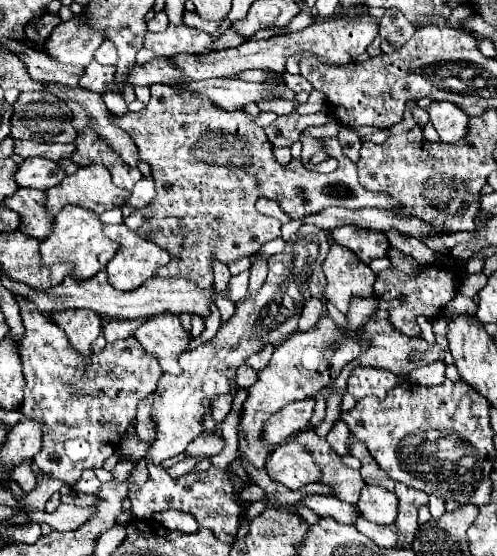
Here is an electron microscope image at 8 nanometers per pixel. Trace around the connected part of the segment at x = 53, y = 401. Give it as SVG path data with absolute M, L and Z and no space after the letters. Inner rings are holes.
M18 297L18 305L26 329L18 345L26 377L26 399L20 411L28 419L40 421L44 433L44 449L34 455L34 465L54 479L74 485L84 469L102 467L128 429L136 427L138 401L156 391L162 367L132 337L106 345L102 353L92 355L90 363L82 363L82 357L70 347L64 331L40 313L32 301ZM110 375L114 383L124 385L124 391L114 401L98 397L98 387L106 385Z

